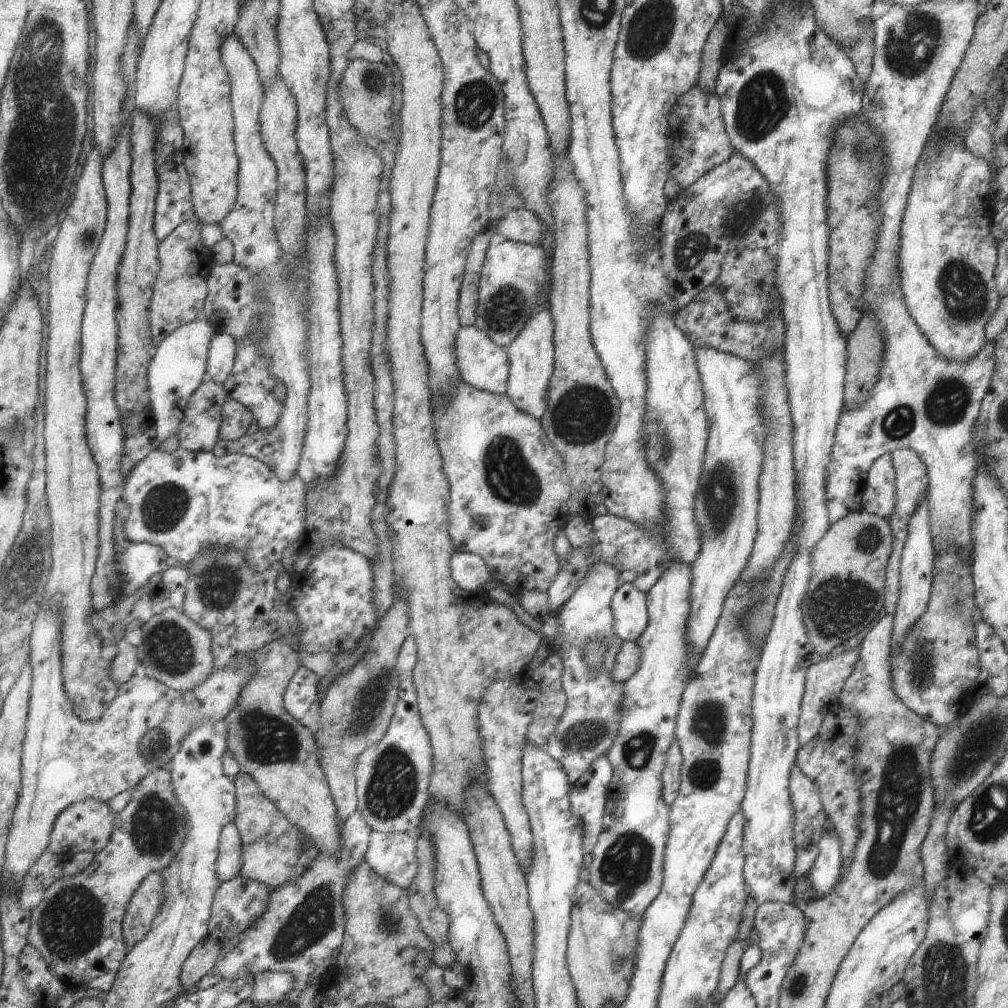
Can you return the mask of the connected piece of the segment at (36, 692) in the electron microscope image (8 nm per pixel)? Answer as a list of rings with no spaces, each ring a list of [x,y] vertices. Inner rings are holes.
[[[43,609],[39,612],[39,620],[35,622],[35,632],[31,632],[31,651],[29,653],[29,665],[34,668],[34,679],[32,682],[32,697],[30,700],[30,714],[28,716],[26,740],[24,743],[24,755],[22,758],[22,773],[23,773],[23,784],[22,784],[22,795],[18,802],[18,808],[14,812],[14,822],[10,830],[10,840],[6,846],[6,863],[4,864],[3,877],[7,880],[7,884],[14,888],[15,892],[18,893],[23,884],[24,876],[30,872],[31,867],[40,856],[48,849],[51,840],[51,833],[54,830],[55,821],[59,818],[66,808],[69,808],[72,804],[87,800],[95,799],[98,801],[109,802],[114,799],[118,794],[125,791],[132,791],[143,779],[146,778],[152,772],[158,771],[169,766],[170,762],[174,759],[174,756],[178,754],[182,747],[182,741],[184,741],[192,732],[198,730],[199,727],[205,723],[212,721],[213,723],[221,722],[226,720],[227,716],[238,706],[242,692],[246,690],[246,687],[250,684],[250,680],[254,678],[258,672],[258,666],[256,665],[256,654],[245,653],[241,655],[236,663],[227,665],[221,670],[214,671],[210,676],[210,679],[201,686],[194,688],[190,691],[179,692],[175,689],[169,688],[166,684],[159,682],[158,680],[152,679],[151,677],[137,677],[136,675],[126,683],[121,684],[119,687],[118,695],[115,697],[113,703],[107,709],[105,715],[101,720],[97,722],[82,721],[77,713],[74,711],[74,704],[71,702],[70,697],[67,696],[66,688],[63,680],[63,665],[62,665],[62,613],[53,611],[52,609]]]

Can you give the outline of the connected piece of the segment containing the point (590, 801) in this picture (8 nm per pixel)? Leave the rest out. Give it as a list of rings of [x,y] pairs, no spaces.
[[[608,757],[598,758],[589,771],[574,785],[570,801],[574,815],[579,817],[586,830],[587,852],[592,853],[603,832],[609,788],[614,777],[614,768]]]

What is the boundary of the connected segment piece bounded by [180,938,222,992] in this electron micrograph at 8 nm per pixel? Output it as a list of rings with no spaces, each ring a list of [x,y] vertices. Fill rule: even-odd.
[[[203,939],[189,955],[182,966],[180,974],[185,992],[192,992],[198,986],[199,981],[205,980],[213,970],[214,964],[219,960],[221,946],[211,939]]]

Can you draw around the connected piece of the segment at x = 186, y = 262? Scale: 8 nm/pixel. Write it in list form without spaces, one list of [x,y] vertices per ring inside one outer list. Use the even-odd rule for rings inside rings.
[[[195,220],[181,224],[164,241],[161,241],[159,252],[162,271],[154,286],[153,306],[150,310],[155,347],[184,324],[208,318],[206,299],[210,296],[210,287],[207,268],[209,268],[209,257],[213,256],[204,243],[202,230]]]

